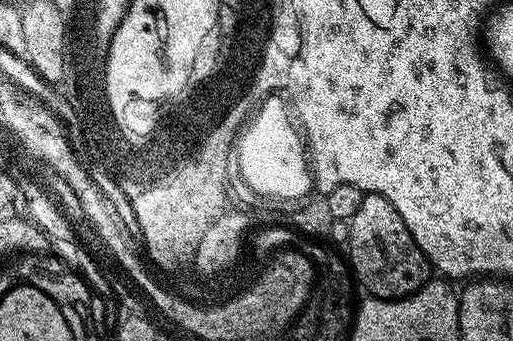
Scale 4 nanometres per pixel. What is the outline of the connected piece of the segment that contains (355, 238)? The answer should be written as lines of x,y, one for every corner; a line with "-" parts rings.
365,194
362,208
358,208
348,222
346,258
355,281
359,285
361,282
368,289
367,293
377,298
395,300
414,294
429,277
428,258
410,236
394,204
380,194

